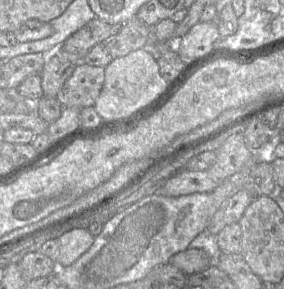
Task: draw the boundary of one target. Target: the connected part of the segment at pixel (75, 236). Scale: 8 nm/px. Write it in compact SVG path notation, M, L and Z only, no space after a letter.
M73 229L62 234L58 238L59 248L54 261L53 273L55 273L55 268L58 268L59 266L69 266L74 263L82 254L84 254L91 247L94 242L94 239L95 237L87 229Z

